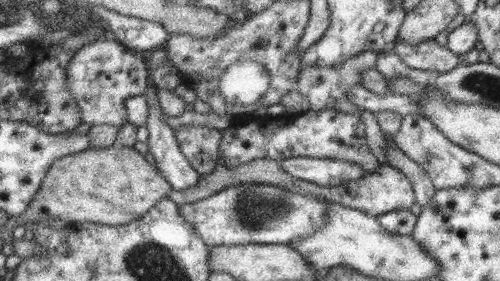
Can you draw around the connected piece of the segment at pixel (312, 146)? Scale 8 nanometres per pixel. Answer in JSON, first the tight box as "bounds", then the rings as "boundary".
{"bounds":[218,109,379,172],"boundary":[[[335,109],[307,110],[293,114],[271,116],[257,112],[243,126],[229,125],[221,129],[218,156],[225,168],[237,168],[254,158],[269,158],[280,161],[293,157],[330,158],[358,164],[364,172],[373,172],[379,165],[369,150],[363,123],[356,114],[337,112]]]}

